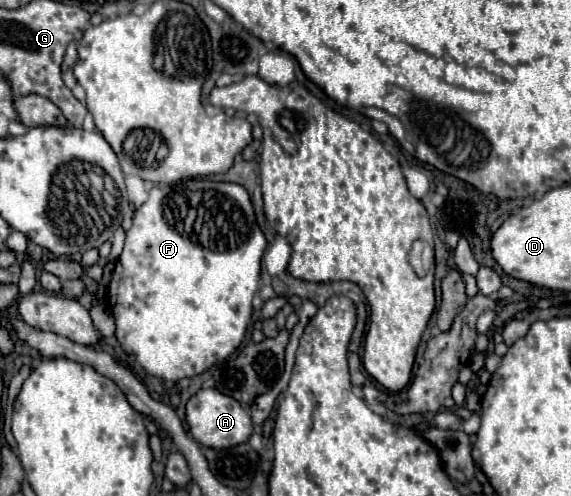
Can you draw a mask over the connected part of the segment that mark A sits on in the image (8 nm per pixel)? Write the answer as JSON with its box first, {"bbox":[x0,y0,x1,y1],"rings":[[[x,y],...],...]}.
{"bbox":[186,389,252,449],"rings":[[[200,389],[196,395],[190,397],[190,401],[186,405],[186,423],[190,427],[192,437],[202,447],[212,447],[212,449],[236,447],[240,443],[246,443],[248,437],[252,435],[250,415],[240,407],[240,403],[236,399],[226,397],[216,389]]]}

